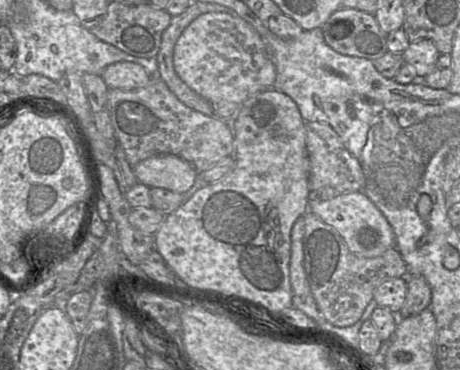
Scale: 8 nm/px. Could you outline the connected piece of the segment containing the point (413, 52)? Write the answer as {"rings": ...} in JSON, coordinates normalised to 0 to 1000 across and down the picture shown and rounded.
{"rings":[[[928,105],[891,114],[887,130],[874,141],[878,176],[909,208],[924,208],[937,197],[957,149],[946,122]]]}

